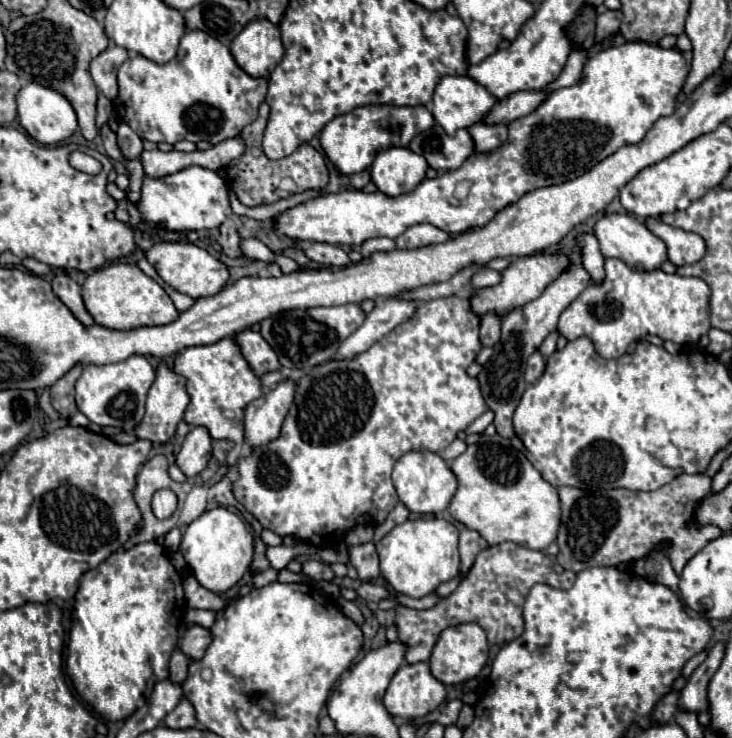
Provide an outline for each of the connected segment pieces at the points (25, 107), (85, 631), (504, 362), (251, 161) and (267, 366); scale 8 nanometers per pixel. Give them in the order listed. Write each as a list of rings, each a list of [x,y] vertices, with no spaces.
[[[30,82],[30,84],[22,86],[16,100],[18,100],[20,124],[40,144],[58,144],[62,140],[70,138],[78,130],[78,118],[76,118],[72,104],[60,92],[56,92],[52,88],[44,88],[36,82]]]
[[[154,540],[136,544],[130,550],[116,550],[100,566],[84,572],[74,606],[74,624],[78,630],[70,630],[66,658],[66,672],[76,692],[108,720],[126,720],[148,700],[154,684],[168,678],[168,662],[178,644],[178,624],[184,610],[182,576],[172,566],[168,552]]]
[[[574,246],[572,250],[566,252],[568,256],[568,266],[564,272],[560,272],[560,276],[550,282],[546,286],[546,290],[532,302],[514,308],[502,322],[502,336],[498,340],[498,344],[494,346],[494,354],[492,358],[484,364],[482,372],[478,374],[478,382],[482,386],[482,394],[486,404],[490,406],[490,410],[494,410],[496,418],[494,418],[494,426],[496,432],[504,438],[514,438],[514,428],[512,428],[512,414],[522,398],[522,392],[526,390],[526,382],[524,382],[524,368],[526,368],[526,360],[532,352],[538,350],[538,346],[544,342],[544,338],[556,330],[558,324],[558,316],[564,312],[564,308],[568,308],[568,304],[572,300],[576,300],[576,296],[592,282],[588,270],[582,266],[582,254],[580,248]]]
[[[262,104],[258,118],[240,132],[240,138],[246,144],[244,154],[226,166],[226,184],[238,196],[238,200],[244,206],[254,208],[254,206],[274,204],[280,198],[288,198],[288,196],[304,192],[304,190],[324,188],[328,184],[330,172],[328,172],[324,156],[316,148],[312,148],[310,144],[298,146],[298,150],[294,154],[290,154],[282,160],[268,160],[266,158],[266,154],[262,152],[262,136],[264,136],[266,122],[268,122],[268,104]]]
[[[246,328],[244,332],[234,334],[234,342],[240,346],[244,358],[248,360],[248,364],[252,366],[252,370],[258,376],[262,376],[264,372],[270,372],[270,370],[278,370],[280,368],[280,362],[278,362],[276,352],[260,336],[260,332],[254,332],[254,330]]]

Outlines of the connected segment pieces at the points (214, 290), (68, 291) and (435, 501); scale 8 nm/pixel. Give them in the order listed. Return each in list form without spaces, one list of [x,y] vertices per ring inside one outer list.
[[[164,242],[164,244],[154,244],[148,252],[146,252],[148,262],[156,268],[156,272],[162,276],[164,282],[168,282],[172,288],[176,288],[178,292],[184,292],[192,298],[202,298],[202,296],[214,296],[218,294],[228,278],[230,272],[228,268],[216,258],[212,256],[208,250],[192,244],[192,242]]]
[[[60,274],[60,276],[54,276],[52,280],[52,290],[54,294],[70,308],[70,312],[84,324],[84,326],[90,326],[94,324],[92,316],[88,314],[84,302],[82,302],[82,294],[80,294],[80,286],[68,278],[66,274]]]
[[[416,450],[404,454],[394,466],[392,482],[396,486],[400,502],[410,512],[418,512],[418,514],[438,514],[446,510],[458,488],[458,480],[454,472],[448,468],[446,460],[436,452],[428,452],[428,450]]]

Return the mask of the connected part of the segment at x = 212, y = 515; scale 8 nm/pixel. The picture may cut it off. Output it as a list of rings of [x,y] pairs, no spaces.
[[[216,506],[188,524],[180,550],[184,554],[184,560],[192,568],[196,580],[204,588],[222,594],[236,586],[250,568],[254,554],[254,538],[248,526],[234,512],[224,506]]]

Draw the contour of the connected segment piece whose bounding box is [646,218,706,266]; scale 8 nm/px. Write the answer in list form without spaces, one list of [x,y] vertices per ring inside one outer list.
[[[648,218],[646,226],[666,244],[668,248],[668,260],[674,266],[682,266],[686,262],[698,262],[704,252],[706,252],[706,244],[698,234],[668,226],[664,222],[660,222],[658,218]]]

